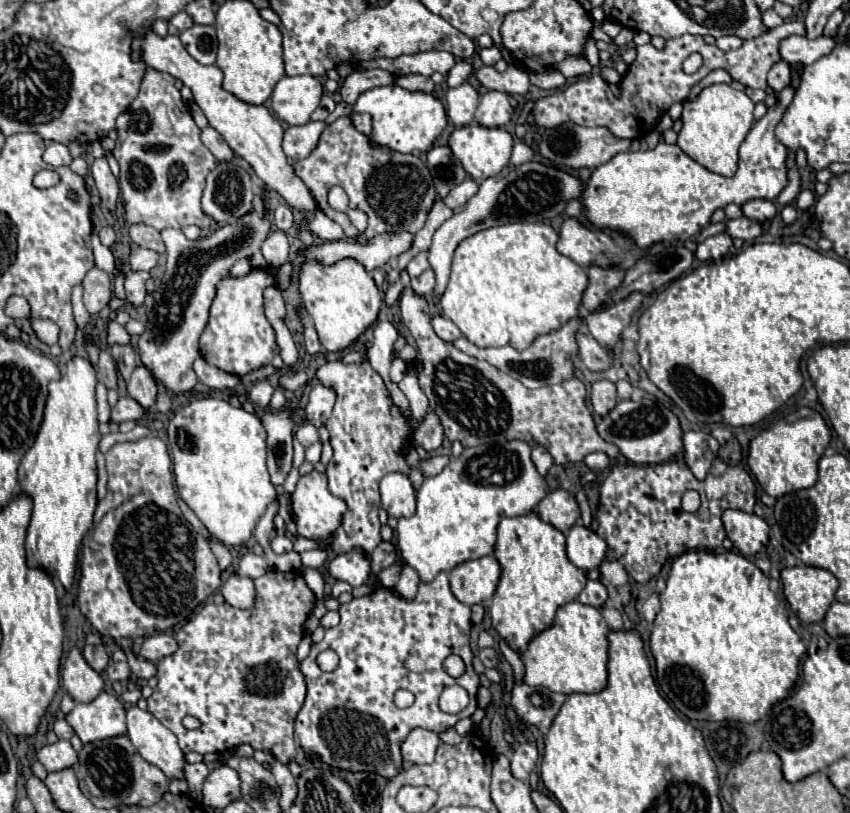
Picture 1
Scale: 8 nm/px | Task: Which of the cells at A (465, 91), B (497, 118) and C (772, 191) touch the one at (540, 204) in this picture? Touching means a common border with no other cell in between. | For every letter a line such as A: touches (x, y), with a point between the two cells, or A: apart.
A: apart
B: apart
C: touches (583, 189)

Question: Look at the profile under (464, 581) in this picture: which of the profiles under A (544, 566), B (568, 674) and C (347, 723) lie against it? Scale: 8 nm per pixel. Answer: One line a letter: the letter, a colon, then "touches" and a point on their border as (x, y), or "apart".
A: touches (499, 576)
B: apart
C: touches (454, 594)

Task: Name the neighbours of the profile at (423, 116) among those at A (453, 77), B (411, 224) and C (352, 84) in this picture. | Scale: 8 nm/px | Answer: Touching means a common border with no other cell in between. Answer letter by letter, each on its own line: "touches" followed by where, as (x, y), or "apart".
A: apart
B: touches (392, 149)
C: touches (371, 88)

